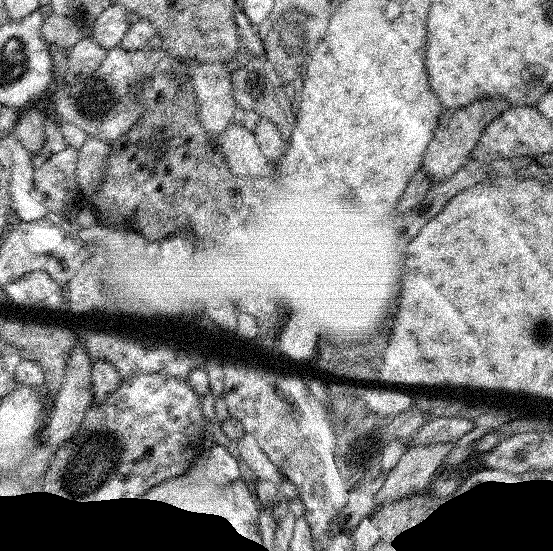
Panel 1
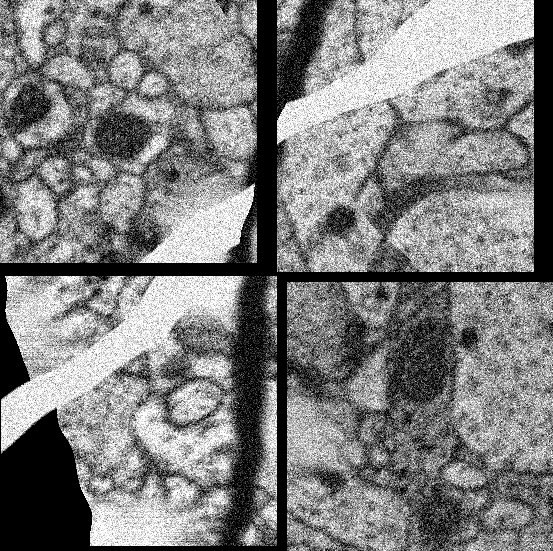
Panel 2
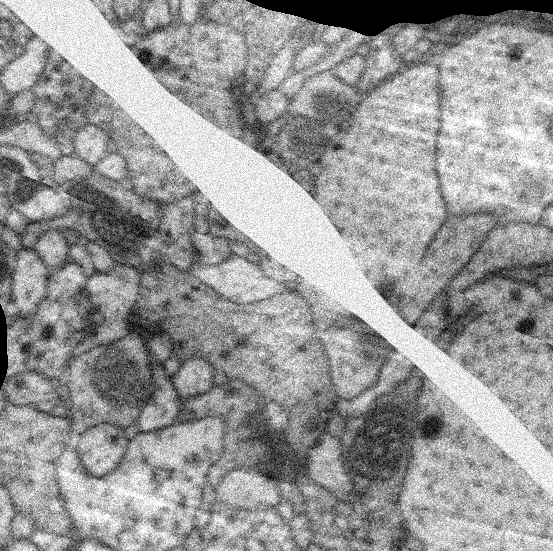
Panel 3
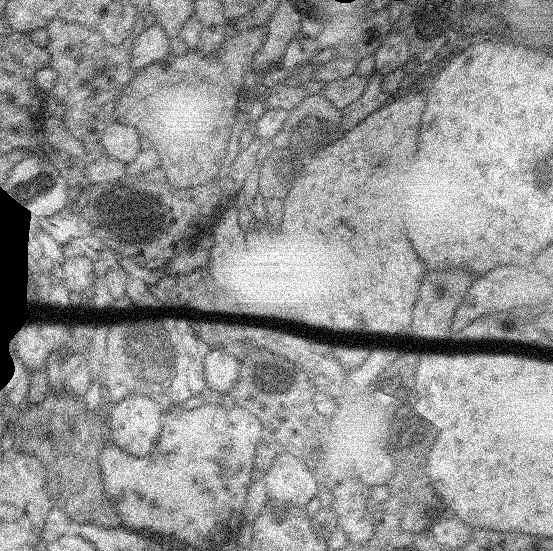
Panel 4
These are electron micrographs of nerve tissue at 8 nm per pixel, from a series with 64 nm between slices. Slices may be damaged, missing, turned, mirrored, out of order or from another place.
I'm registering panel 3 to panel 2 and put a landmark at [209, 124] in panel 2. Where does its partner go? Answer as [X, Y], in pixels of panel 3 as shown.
[160, 216]

